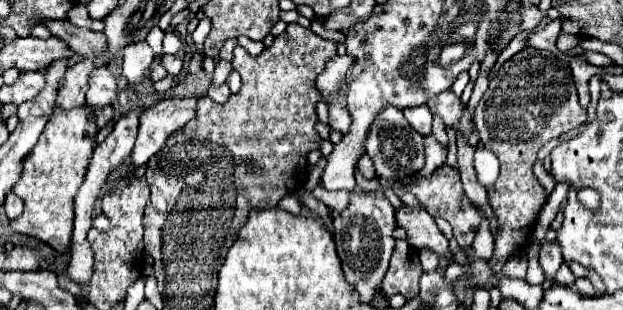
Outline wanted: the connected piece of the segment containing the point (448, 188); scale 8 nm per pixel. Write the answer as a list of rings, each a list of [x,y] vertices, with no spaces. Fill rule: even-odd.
[[[447,164],[439,166],[431,176],[417,180],[415,186],[411,188],[411,192],[419,198],[419,202],[427,208],[427,212],[433,218],[445,218],[451,224],[453,236],[457,238],[461,248],[467,248],[467,246],[473,244],[473,234],[479,230],[479,224],[481,224],[481,212],[465,196],[463,188],[461,188],[461,178],[459,178],[457,168],[451,168]]]

